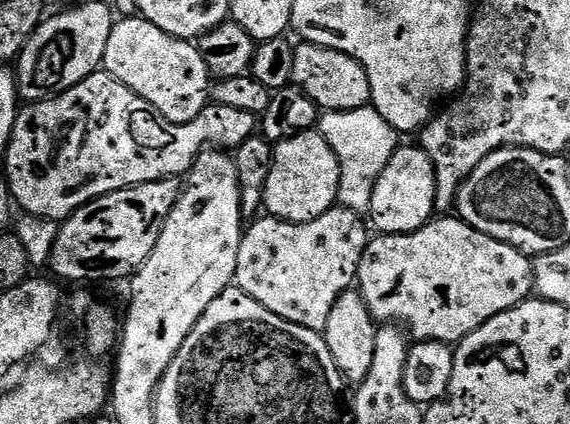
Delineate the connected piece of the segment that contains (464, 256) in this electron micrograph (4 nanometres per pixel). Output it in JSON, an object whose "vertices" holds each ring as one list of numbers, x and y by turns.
{"vertices":[[438,216,411,234,371,237,362,253,356,289,364,304,368,304,375,323,401,324,414,340,457,344,492,320,492,316,500,316,500,312,508,312,527,301,534,290,534,267,527,255,472,228,461,218]]}

